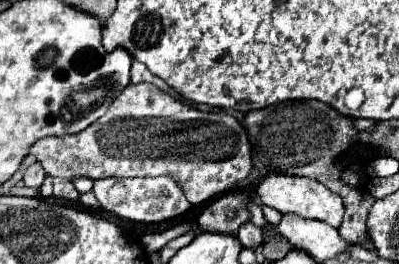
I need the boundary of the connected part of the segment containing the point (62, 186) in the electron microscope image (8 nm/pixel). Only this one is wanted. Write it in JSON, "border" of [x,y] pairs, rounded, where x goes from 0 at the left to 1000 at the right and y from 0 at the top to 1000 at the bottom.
{"border":[[[135,678],[135,746],[145,746],[145,754],[170,754],[170,761],[195,761],[195,754],[201,754],[201,731],[195,731],[190,708],[180,701],[180,686]]]}

